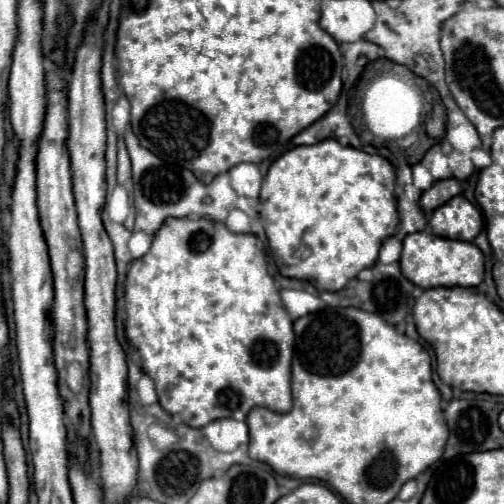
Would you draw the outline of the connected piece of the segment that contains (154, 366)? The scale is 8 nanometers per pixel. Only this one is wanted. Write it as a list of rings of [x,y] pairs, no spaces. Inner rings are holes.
[[[172,218],[162,224],[162,228],[154,234],[152,248],[146,256],[132,262],[128,272],[126,284],[126,336],[136,346],[138,354],[142,356],[142,370],[154,380],[158,402],[170,414],[178,414],[184,424],[192,428],[204,428],[208,422],[218,418],[234,418],[246,420],[248,412],[254,406],[264,406],[274,412],[290,412],[292,408],[292,394],[290,394],[290,360],[294,348],[294,330],[288,312],[282,306],[280,292],[274,280],[268,276],[266,252],[258,244],[254,234],[232,234],[228,232],[224,222],[214,220],[190,220],[190,218]]]

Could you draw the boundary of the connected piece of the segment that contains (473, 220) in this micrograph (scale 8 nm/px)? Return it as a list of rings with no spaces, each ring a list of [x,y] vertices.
[[[454,196],[448,200],[448,204],[432,212],[428,224],[436,236],[472,242],[480,234],[484,220],[480,210],[472,206],[464,196]]]

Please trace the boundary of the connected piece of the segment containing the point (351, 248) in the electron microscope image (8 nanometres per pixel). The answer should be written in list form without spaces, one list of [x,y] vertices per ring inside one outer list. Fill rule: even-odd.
[[[332,138],[312,146],[296,146],[274,160],[262,184],[260,204],[268,220],[268,224],[264,224],[268,248],[280,274],[308,280],[318,290],[338,292],[354,280],[360,270],[374,266],[382,242],[390,238],[398,226],[394,180],[394,168],[386,158],[342,146]]]

